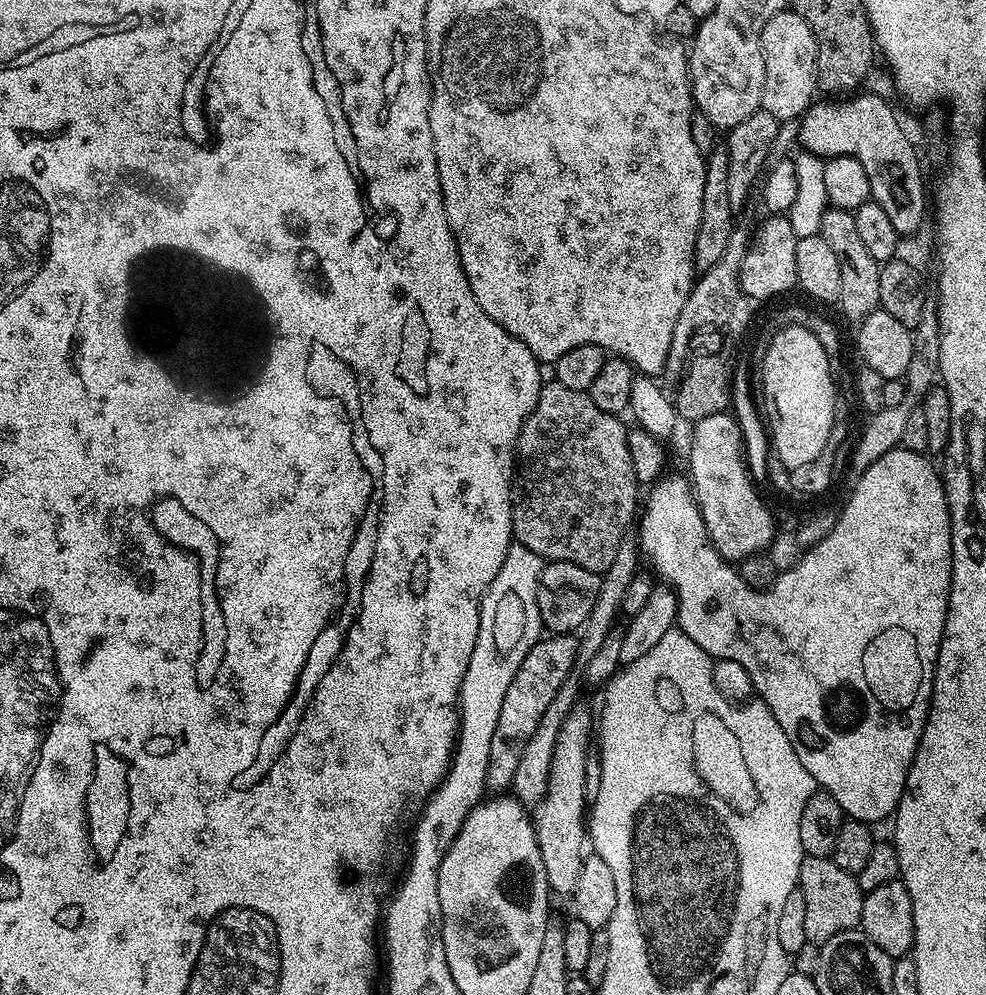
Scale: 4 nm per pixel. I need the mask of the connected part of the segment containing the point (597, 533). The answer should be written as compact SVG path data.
M548 382L540 389L540 397L530 410L530 414L524 420L522 430L516 439L516 454L514 457L514 483L512 485L512 534L515 543L526 546L538 554L541 561L551 562L561 560L562 562L574 562L574 566L582 566L582 570L590 570L597 574L602 574L614 562L618 554L618 546L629 535L628 527L633 527L638 516L638 500L636 504L636 488L638 481L634 474L634 462L630 462L630 446L628 445L628 428L619 415L606 413L591 401L587 392L569 390L567 386L562 386L555 382Z

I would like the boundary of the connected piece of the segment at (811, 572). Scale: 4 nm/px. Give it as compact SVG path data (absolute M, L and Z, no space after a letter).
M903 446L894 447L886 454L882 454L880 458L873 465L870 465L865 472L859 473L858 481L852 488L852 493L848 496L848 501L844 504L844 509L839 510L836 517L836 524L833 529L820 542L814 545L813 548L807 549L803 553L804 556L797 562L793 568L788 568L777 575L776 581L772 583L768 588L751 588L746 586L746 582L742 582L739 571L729 561L725 560L721 556L719 550L717 550L713 544L710 534L706 530L706 522L702 518L700 508L696 504L696 497L692 491L692 485L687 479L684 480L680 476L668 476L669 474L661 475L660 479L655 484L651 485L650 491L652 492L648 496L648 501L643 501L642 511L638 516L638 528L640 524L640 536L638 535L638 548L642 553L645 561L649 560L650 563L656 567L654 569L655 575L661 576L663 583L667 587L673 589L676 594L676 622L679 631L684 632L694 642L698 642L698 646L702 646L702 650L707 656L712 657L713 660L733 660L739 662L742 667L746 669L746 674L750 674L750 682L752 683L753 693L759 699L764 701L764 705L770 710L770 714L774 714L774 718L778 718L778 726L782 726L782 730L786 730L786 738L790 738L790 746L794 746L794 754L798 754L798 762L802 762L802 766L806 766L806 770L810 770L810 774L815 778L817 785L823 791L831 794L834 798L834 802L838 802L838 806L844 811L845 817L854 820L863 820L865 824L872 826L875 825L875 820L884 820L895 813L898 802L902 798L904 793L904 787L906 786L906 778L908 777L908 771L912 765L912 760L916 756L916 751L920 745L920 739L924 733L924 723L928 721L928 706L932 698L932 675L936 672L936 659L940 653L940 643L944 637L944 623L946 622L946 614L948 613L948 595L950 594L950 586L952 585L952 523L950 522L950 514L948 513L948 499L944 493L944 482L941 473L934 465L928 461L929 457L922 452L912 452L909 448Z

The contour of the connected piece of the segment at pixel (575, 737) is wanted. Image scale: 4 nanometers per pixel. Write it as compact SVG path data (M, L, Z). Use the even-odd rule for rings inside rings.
M582 706L572 707L570 714L564 716L562 730L558 730L558 742L554 742L554 758L548 771L548 789L544 800L534 812L536 825L536 841L542 858L542 866L546 866L546 878L553 897L571 897L572 891L578 886L578 874L582 870L582 862L586 855L586 762L590 755L590 747L594 744L594 712Z

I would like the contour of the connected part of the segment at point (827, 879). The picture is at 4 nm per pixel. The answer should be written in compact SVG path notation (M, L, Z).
M805 856L800 867L798 890L806 898L806 938L817 946L825 944L834 934L859 929L862 918L862 902L865 893L853 873L842 870L829 857Z

